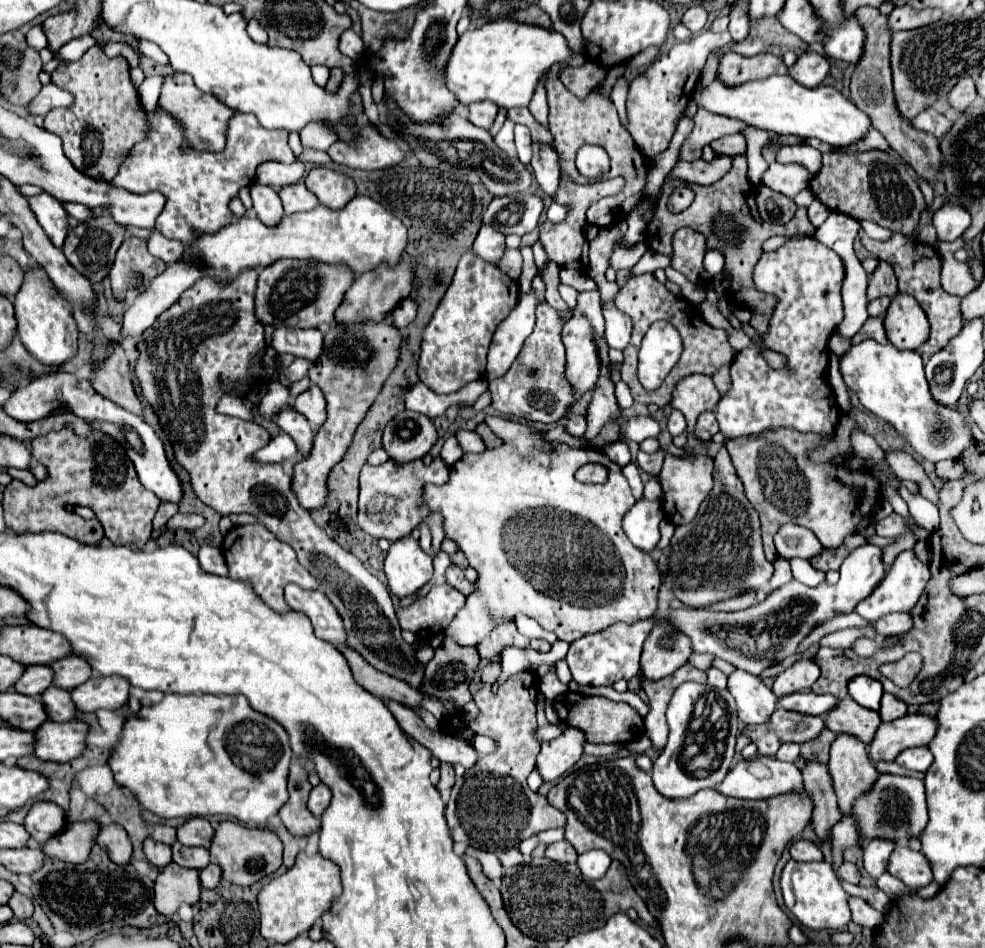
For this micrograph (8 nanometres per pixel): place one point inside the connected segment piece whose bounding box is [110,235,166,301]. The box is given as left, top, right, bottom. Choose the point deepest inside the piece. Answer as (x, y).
(134, 267)

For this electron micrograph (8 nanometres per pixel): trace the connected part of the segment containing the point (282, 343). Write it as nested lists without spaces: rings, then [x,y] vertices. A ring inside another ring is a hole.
[[[276,327],[272,333],[270,345],[274,351],[292,353],[294,357],[304,357],[310,363],[320,357],[322,333],[318,329],[294,329],[294,327]]]

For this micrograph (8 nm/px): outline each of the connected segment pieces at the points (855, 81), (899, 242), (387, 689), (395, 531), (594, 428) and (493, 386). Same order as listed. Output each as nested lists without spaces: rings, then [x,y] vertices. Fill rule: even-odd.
[[[860,7],[856,11],[856,17],[866,31],[866,47],[864,47],[864,57],[858,61],[854,75],[852,75],[852,83],[850,83],[852,101],[858,109],[862,109],[870,117],[872,127],[884,135],[890,149],[896,151],[902,157],[902,161],[910,169],[914,169],[914,173],[920,179],[924,179],[932,185],[934,181],[942,179],[940,141],[936,141],[936,137],[932,137],[930,133],[920,133],[920,131],[912,129],[910,121],[904,121],[896,109],[894,93],[892,93],[892,71],[890,71],[892,31],[888,29],[888,17],[882,15],[876,7]]]
[[[858,233],[858,235],[862,239],[862,245],[872,255],[892,263],[892,267],[896,271],[896,277],[898,277],[898,291],[916,297],[916,301],[920,303],[920,307],[928,315],[930,337],[928,337],[926,343],[930,347],[944,349],[950,343],[950,339],[954,339],[956,333],[960,333],[960,329],[962,329],[962,313],[960,310],[960,297],[948,295],[940,285],[942,259],[940,259],[938,251],[934,247],[930,247],[930,245],[922,245],[920,241],[912,241],[912,239],[908,239],[908,237],[900,235],[900,233],[894,233],[888,241],[870,239],[866,233]]]
[[[336,645],[336,649],[346,657],[356,683],[360,687],[364,687],[368,693],[372,693],[376,697],[396,699],[396,701],[402,701],[410,707],[418,707],[420,701],[424,699],[408,683],[404,683],[404,681],[400,681],[388,673],[380,673],[378,669],[372,669],[372,665],[368,665],[368,661],[364,661],[364,657],[360,657],[348,645]]]
[[[434,457],[430,465],[424,465],[422,461],[410,461],[398,465],[392,459],[388,459],[378,467],[364,465],[360,473],[360,501],[358,501],[360,529],[376,539],[384,537],[390,541],[410,535],[410,531],[418,527],[428,515],[428,505],[422,499],[424,487],[428,483],[446,485],[448,477],[450,477],[450,465],[446,465],[442,457]]]
[[[596,337],[594,341],[596,341],[596,351],[600,353],[598,355],[598,359],[600,359],[600,379],[596,383],[592,401],[590,401],[588,411],[586,411],[586,433],[582,435],[582,439],[586,439],[586,441],[592,441],[606,421],[616,419],[620,415],[620,409],[618,409],[618,403],[616,403],[616,397],[614,397],[614,383],[610,379],[608,345],[602,337]]]
[[[548,305],[536,307],[534,331],[524,341],[510,371],[494,381],[488,381],[492,393],[492,407],[508,417],[524,417],[532,423],[556,423],[564,419],[568,407],[574,403],[572,387],[564,377],[564,345],[562,345],[562,323],[558,313]]]

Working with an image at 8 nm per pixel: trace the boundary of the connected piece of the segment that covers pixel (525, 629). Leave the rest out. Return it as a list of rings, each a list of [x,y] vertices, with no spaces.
[[[518,613],[516,615],[515,624],[518,631],[523,635],[533,638],[543,638],[550,644],[553,644],[556,640],[558,640],[555,633],[542,629],[535,620],[524,614]]]

